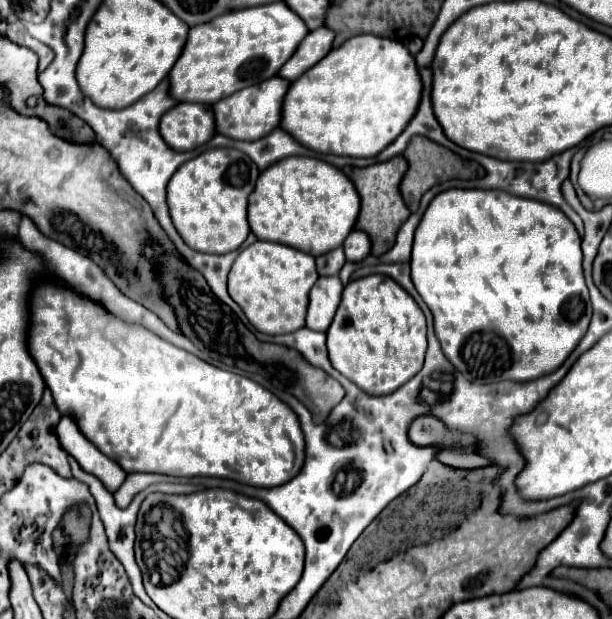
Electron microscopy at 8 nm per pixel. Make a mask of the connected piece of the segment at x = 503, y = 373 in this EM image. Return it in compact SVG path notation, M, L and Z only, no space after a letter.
M448 189L438 193L426 213L422 215L420 227L414 235L414 247L412 247L412 283L416 291L422 295L424 303L434 315L434 329L440 339L444 355L450 359L450 363L462 371L462 375L472 383L496 383L496 381L532 381L542 375L552 373L564 359L574 351L574 347L584 337L592 307L588 301L588 287L584 283L582 268L583 254L581 249L581 237L572 225L572 221L566 219L562 211L548 203L540 203L536 199L524 199L518 195L510 195L506 191L498 189Z

